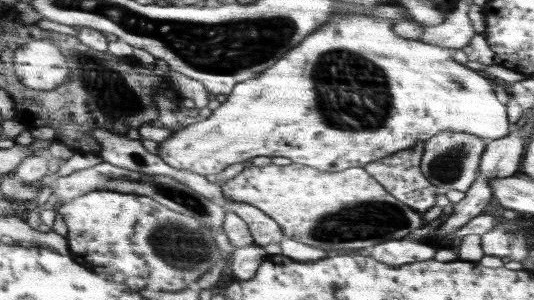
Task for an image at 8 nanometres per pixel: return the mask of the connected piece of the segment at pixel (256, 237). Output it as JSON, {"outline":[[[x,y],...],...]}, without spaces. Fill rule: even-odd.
{"outline":[[[242,202],[228,206],[228,211],[238,214],[246,223],[254,243],[264,247],[269,243],[280,244],[283,231],[280,225],[260,209]]]}

